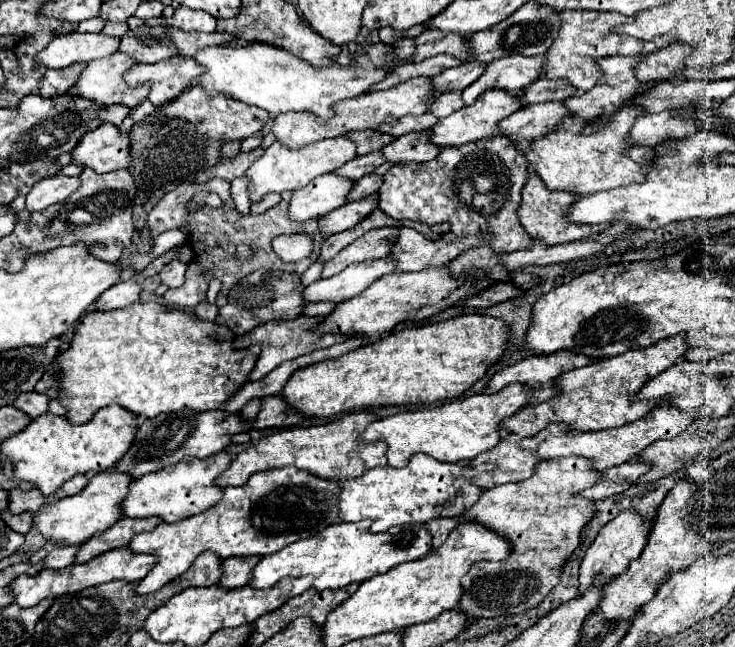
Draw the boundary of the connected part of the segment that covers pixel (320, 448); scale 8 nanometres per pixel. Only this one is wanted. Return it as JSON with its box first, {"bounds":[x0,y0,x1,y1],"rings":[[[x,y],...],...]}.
{"bounds":[217,413,387,487],"rings":[[[349,413],[341,419],[329,421],[325,425],[313,425],[313,427],[295,427],[295,429],[283,429],[275,431],[269,437],[259,439],[255,445],[249,445],[241,453],[237,453],[231,461],[231,465],[217,477],[219,487],[239,487],[243,485],[253,473],[269,471],[269,469],[281,469],[281,467],[297,467],[301,471],[307,471],[321,479],[331,481],[347,481],[363,475],[363,471],[369,471],[379,465],[387,465],[385,459],[385,443],[369,443],[361,445],[357,441],[359,433],[377,417],[373,413]]]}

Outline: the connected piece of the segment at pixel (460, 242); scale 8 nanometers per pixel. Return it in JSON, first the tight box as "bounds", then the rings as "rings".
{"bounds":[389,227,479,271],"rings":[[[399,227],[399,237],[391,247],[389,259],[393,259],[395,271],[421,271],[447,265],[453,257],[477,245],[479,237],[457,239],[453,233],[445,233],[441,239],[431,241],[411,227]]]}

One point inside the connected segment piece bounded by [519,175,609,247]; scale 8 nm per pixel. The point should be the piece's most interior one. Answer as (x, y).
(541, 213)

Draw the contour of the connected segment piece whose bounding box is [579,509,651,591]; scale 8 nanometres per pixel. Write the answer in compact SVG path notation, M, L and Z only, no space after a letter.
M627 509L627 511L621 511L613 521L609 521L601 531L599 535L595 537L595 541L591 543L591 547L587 549L585 557L583 557L583 563L581 563L581 569L579 569L579 591L585 591L591 583L593 583L593 577L595 573L603 573L603 577L609 581L611 577L615 575L621 575L629 561L639 557L641 551L645 549L647 545L647 537L651 533L651 521L639 517L639 513L635 513L633 509Z

